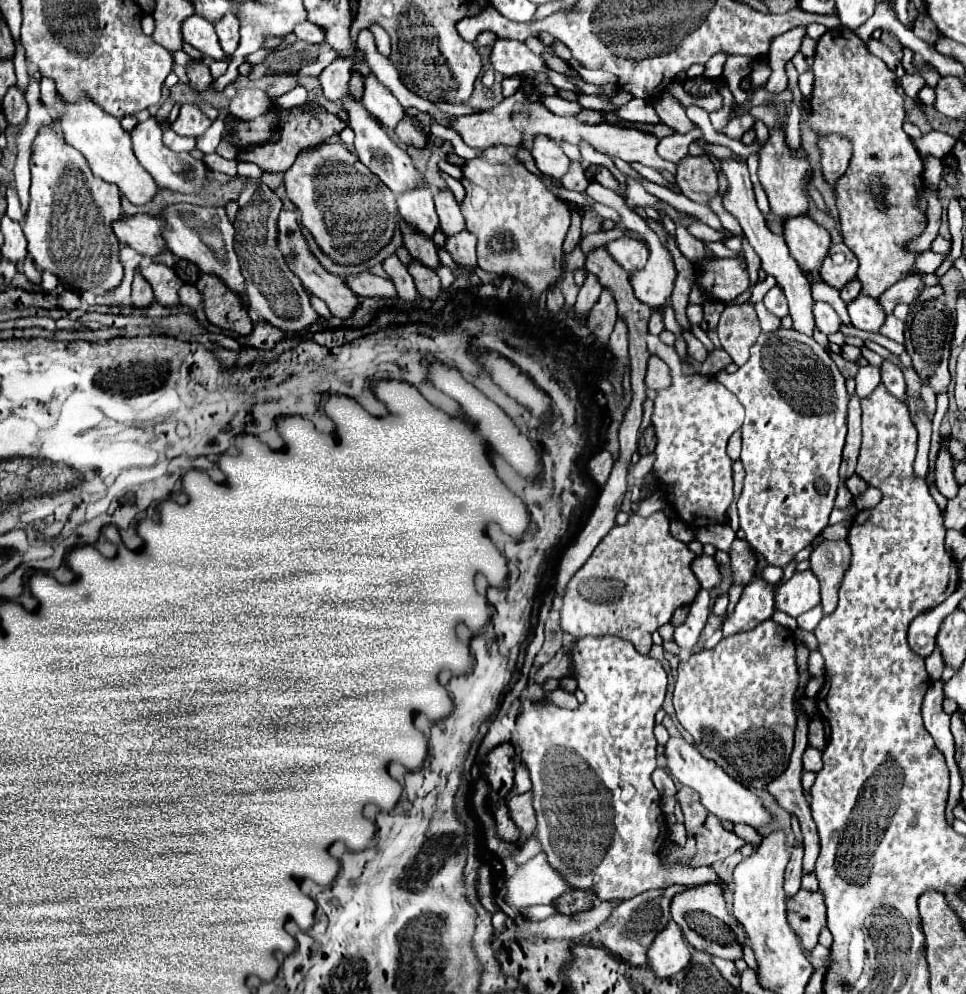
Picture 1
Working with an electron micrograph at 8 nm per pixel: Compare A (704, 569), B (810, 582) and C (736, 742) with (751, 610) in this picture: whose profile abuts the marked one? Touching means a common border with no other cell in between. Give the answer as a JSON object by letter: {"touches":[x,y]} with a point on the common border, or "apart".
{"A":"apart","B":{"touches":[774,599]},"C":{"touches":[748,629]}}

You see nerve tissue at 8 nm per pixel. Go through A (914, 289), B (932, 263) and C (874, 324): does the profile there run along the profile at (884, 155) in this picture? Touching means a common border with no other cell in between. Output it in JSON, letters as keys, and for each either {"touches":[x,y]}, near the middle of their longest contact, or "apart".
{"A":{"touches":[894,284]},"B":{"touches":[916,262]},"C":{"touches":[870,296]}}

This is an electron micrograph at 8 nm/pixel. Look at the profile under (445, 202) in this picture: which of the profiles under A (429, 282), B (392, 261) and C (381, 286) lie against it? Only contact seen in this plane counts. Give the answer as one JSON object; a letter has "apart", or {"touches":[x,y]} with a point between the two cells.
{"A":"apart","B":"apart","C":"apart"}

